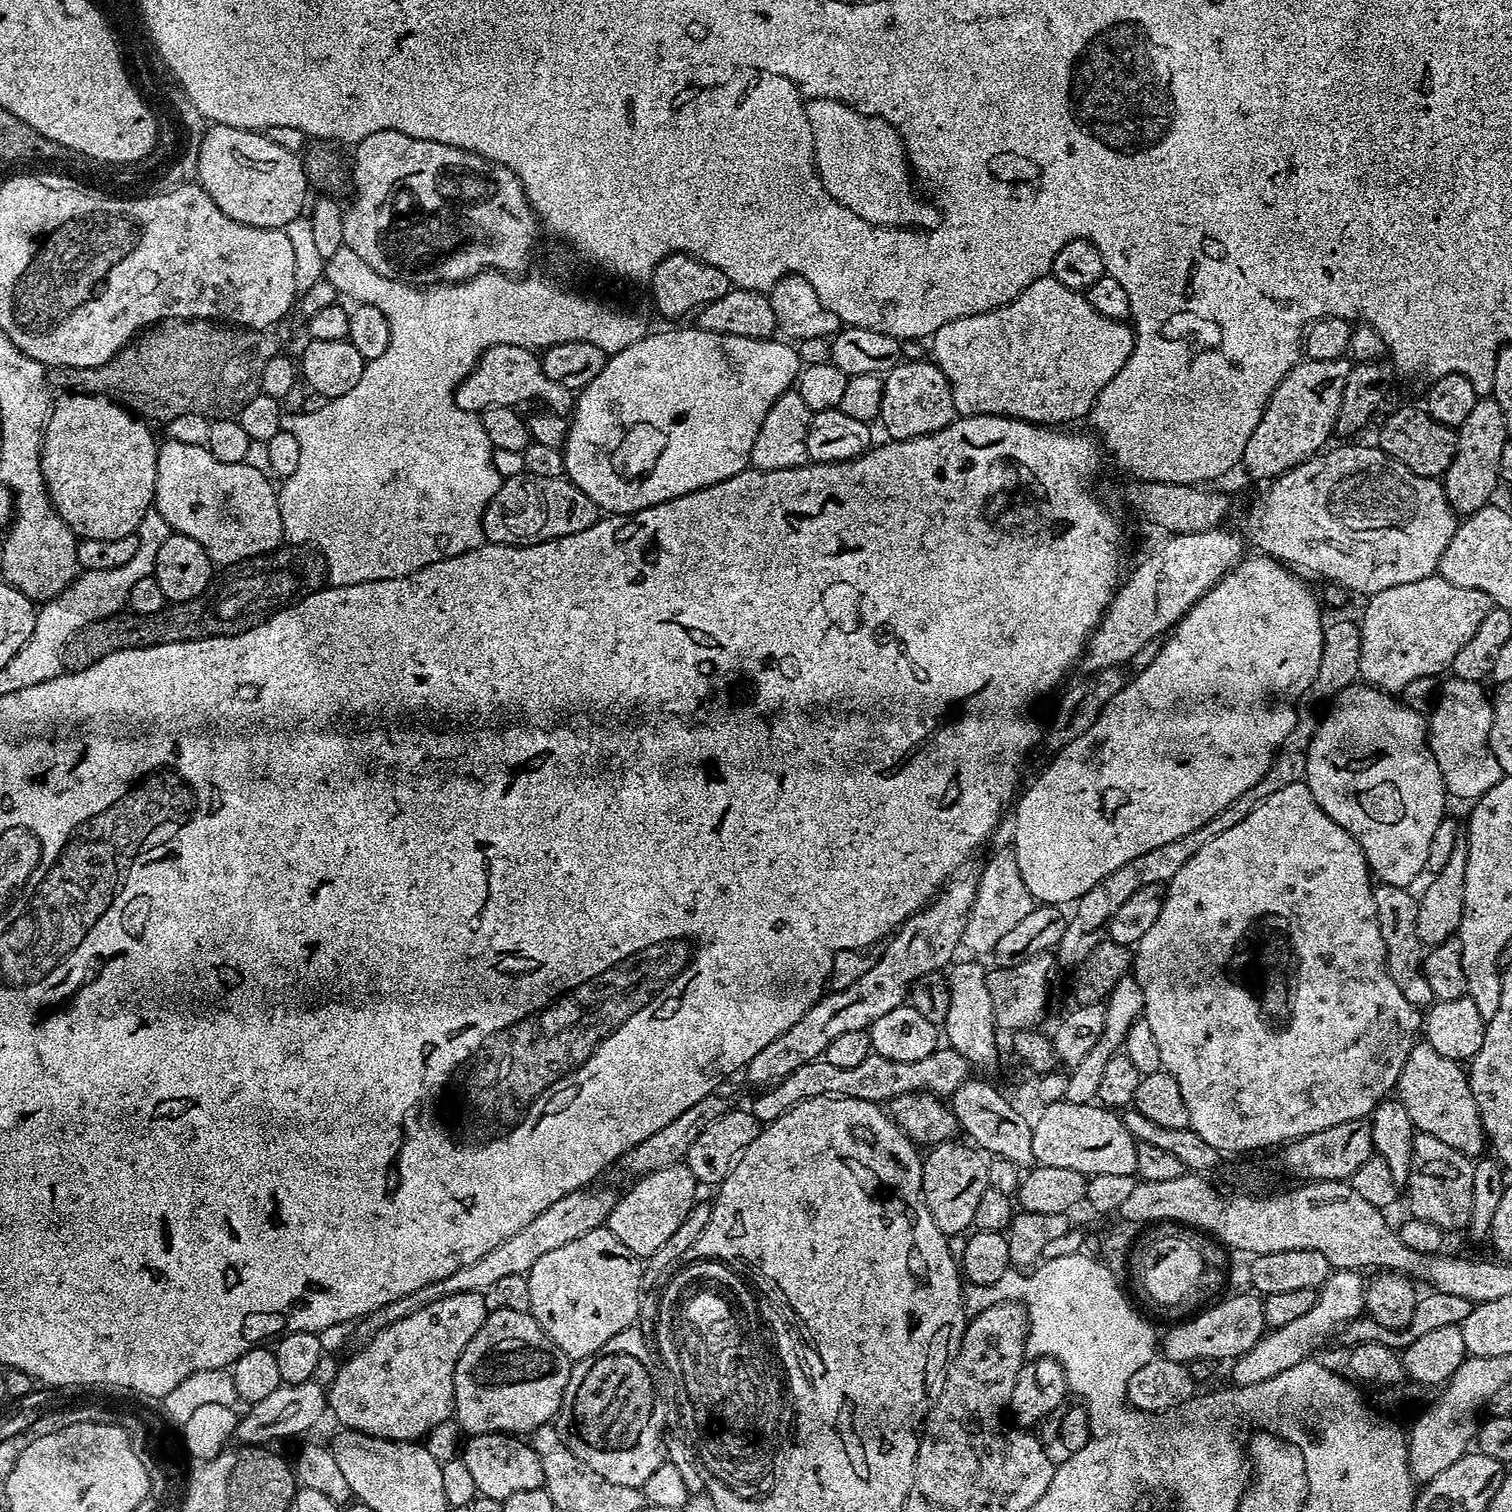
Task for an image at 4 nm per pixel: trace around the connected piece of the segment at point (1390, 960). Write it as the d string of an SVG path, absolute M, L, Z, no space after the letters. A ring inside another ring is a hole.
M1377 883L1373 887L1372 897L1376 907L1378 926L1382 930L1382 942L1390 978L1394 978L1394 986L1402 990L1402 998L1406 998L1406 1002L1410 1002L1417 1010L1424 1010L1433 1003L1434 997L1424 977L1425 953L1422 951L1416 929L1420 905L1417 897L1411 896L1410 893L1408 888L1402 886Z

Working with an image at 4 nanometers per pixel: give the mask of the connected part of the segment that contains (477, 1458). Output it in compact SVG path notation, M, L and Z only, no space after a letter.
M491 1432L473 1436L463 1445L462 1458L474 1478L479 1495L504 1501L510 1494L518 1494L518 1490L544 1487L542 1462L538 1462L538 1454L534 1454L531 1443L524 1441L523 1444L520 1440L523 1439L512 1434Z

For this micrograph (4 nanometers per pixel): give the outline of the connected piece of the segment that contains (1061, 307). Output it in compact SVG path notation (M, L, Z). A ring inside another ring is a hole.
M1052 275L1038 278L1038 282L1030 282L1018 298L1014 298L1009 304L998 306L989 312L983 312L977 316L967 316L946 322L930 338L930 356L937 368L942 370L942 374L950 382L950 390L954 394L954 410L957 417L961 416L1009 416L1015 420L1025 420L1031 424L1043 424L1045 426L1068 426L1071 420L1080 420L1089 415L1098 398L1102 388L1106 386L1110 379L1118 374L1129 360L1133 352L1133 342L1135 340L1135 331L1125 322L1116 319L1105 318L1098 314L1090 306L1087 295L1070 290L1062 286Z

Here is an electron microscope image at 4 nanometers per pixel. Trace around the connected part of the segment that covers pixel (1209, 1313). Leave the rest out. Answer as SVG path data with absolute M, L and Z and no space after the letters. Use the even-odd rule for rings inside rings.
M1225 1295L1219 1302L1197 1311L1191 1318L1176 1322L1176 1325L1165 1336L1163 1333L1163 1359L1173 1360L1179 1364L1188 1364L1189 1361L1198 1358L1231 1362L1236 1357L1246 1354L1260 1341L1260 1337L1266 1331L1264 1301L1259 1295L1251 1295Z

